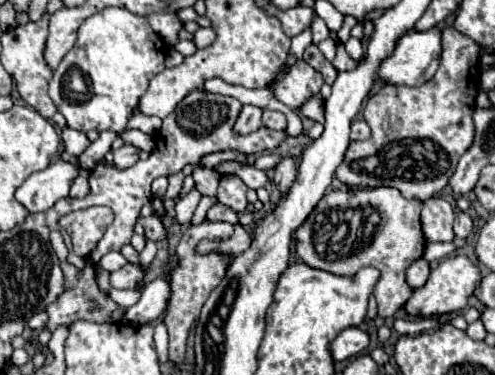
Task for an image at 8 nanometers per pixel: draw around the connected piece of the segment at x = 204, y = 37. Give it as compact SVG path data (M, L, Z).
M206 27L206 29L198 29L196 33L194 33L194 45L198 47L198 49L204 49L204 47L208 47L212 41L214 41L214 31L210 29L210 27Z

